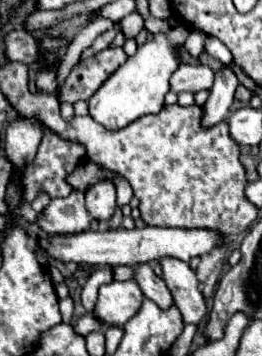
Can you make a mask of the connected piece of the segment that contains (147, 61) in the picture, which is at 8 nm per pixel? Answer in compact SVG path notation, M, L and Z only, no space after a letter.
M175 26L171 32L155 34L151 40L139 46L137 54L127 58L127 62L119 66L115 74L109 76L103 86L91 96L89 116L107 130L121 130L141 116L157 114L163 108L165 94L169 92L169 78L179 66L177 46L181 46L187 36L189 30L185 26Z

